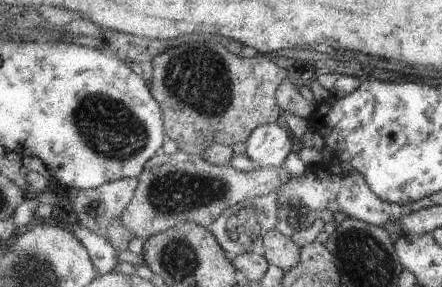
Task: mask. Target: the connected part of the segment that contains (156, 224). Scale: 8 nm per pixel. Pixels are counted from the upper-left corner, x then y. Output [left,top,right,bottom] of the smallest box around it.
[121,150,289,241]

